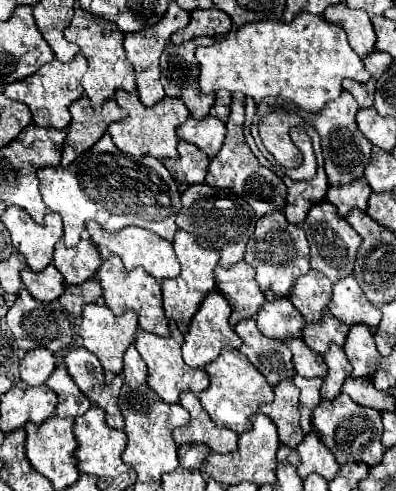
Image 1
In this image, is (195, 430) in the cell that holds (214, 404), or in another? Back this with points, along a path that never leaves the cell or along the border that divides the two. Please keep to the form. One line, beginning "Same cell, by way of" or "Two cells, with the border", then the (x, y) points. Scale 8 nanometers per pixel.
Two cells, with the border (197, 394), (202, 407), (216, 425), (239, 434)

